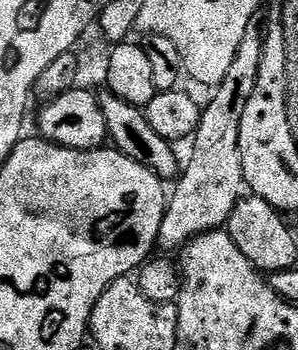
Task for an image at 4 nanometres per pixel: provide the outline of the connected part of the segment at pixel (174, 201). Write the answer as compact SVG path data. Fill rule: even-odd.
M256 16L240 40L240 48L232 59L232 65L219 86L213 87L210 103L202 106L198 130L194 133L190 163L176 179L178 187L172 190L166 203L164 220L160 224L158 246L166 252L178 252L197 234L223 229L229 223L236 204L244 196L244 168L240 164L240 120L244 120L244 108L256 92L256 80L260 76L260 60L264 56L264 22Z

